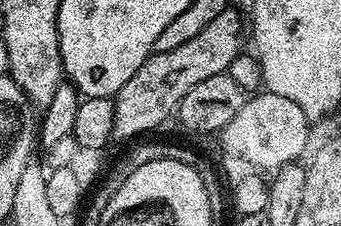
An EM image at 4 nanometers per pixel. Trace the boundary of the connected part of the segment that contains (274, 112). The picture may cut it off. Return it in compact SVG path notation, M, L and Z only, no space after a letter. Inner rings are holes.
M264 90L250 96L237 109L237 117L229 121L221 132L223 147L231 155L244 159L251 169L278 169L286 163L302 160L303 150L307 147L310 137L309 120L299 105L293 105L289 97L277 97L277 93ZM263 94L263 95L261 95ZM252 98L252 99L251 99Z

